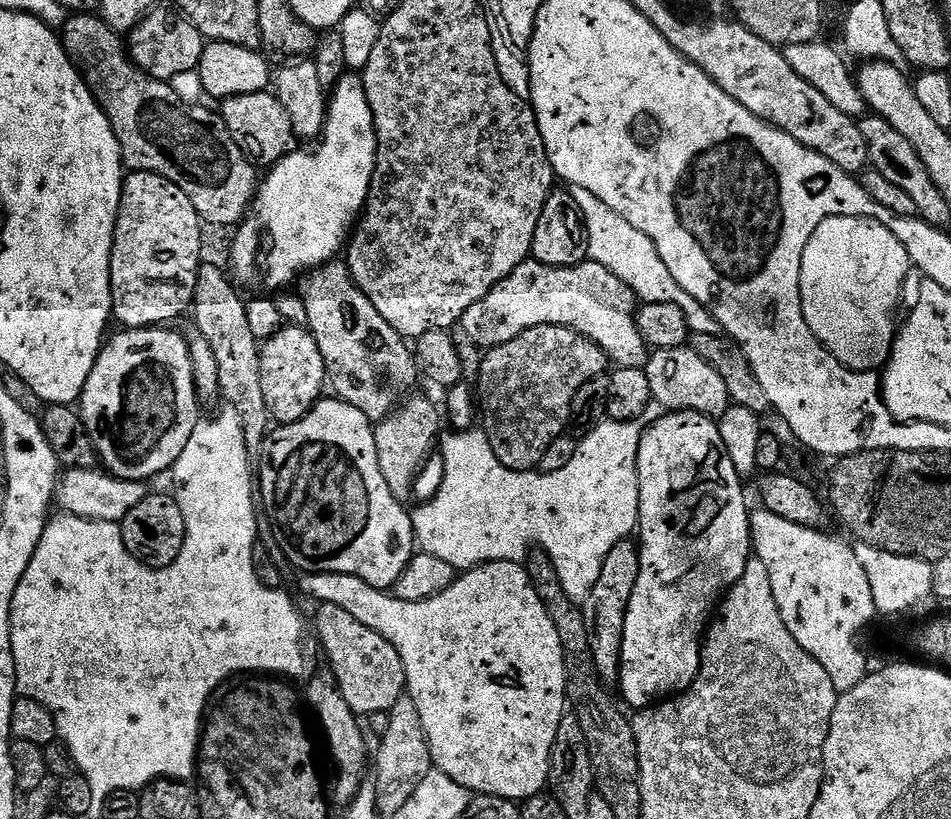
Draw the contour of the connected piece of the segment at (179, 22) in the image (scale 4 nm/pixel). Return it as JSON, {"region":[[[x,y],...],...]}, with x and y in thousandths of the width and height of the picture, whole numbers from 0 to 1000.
{"region":[[[169,7],[162,11],[132,44],[132,62],[139,77],[148,83],[154,92],[174,100],[179,100],[187,90],[207,87],[217,53],[215,43],[205,34],[197,20],[178,10]]]}

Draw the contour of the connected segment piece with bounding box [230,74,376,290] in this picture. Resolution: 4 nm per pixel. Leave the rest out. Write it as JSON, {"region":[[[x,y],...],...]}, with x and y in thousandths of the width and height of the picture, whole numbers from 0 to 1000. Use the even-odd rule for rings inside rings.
{"region":[[[363,90],[352,105],[345,123],[341,159],[332,178],[332,186],[308,183],[281,206],[279,215],[282,216],[279,220],[277,216],[264,255],[247,280],[248,289],[244,293],[242,332],[253,348],[299,354],[307,346],[310,348],[321,335],[350,321],[356,314],[353,313],[356,308],[359,311],[372,282],[372,275],[384,258],[387,234],[391,230],[391,215],[395,211],[393,139],[377,92]]]}

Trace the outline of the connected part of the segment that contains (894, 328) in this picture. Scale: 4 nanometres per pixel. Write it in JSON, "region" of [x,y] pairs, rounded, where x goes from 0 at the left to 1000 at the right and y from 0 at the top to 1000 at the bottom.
{"region":[[[923,264],[898,269],[873,269],[854,291],[845,315],[845,371],[852,400],[856,400],[869,422],[869,435],[881,440],[891,454],[924,455],[938,436],[938,416],[944,404],[942,375],[955,342],[957,319],[953,300],[944,295],[943,283]]]}

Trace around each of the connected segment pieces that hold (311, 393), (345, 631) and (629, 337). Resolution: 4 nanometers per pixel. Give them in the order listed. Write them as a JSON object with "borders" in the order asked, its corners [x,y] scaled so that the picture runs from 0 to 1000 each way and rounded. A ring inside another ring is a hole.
{"borders":[[[[300,398],[292,408],[277,416],[273,446],[275,481],[280,481],[283,509],[291,519],[313,515],[327,501],[329,493],[342,482],[345,453],[334,427],[334,418],[330,418],[327,405],[319,400]]],[[[338,737],[331,745],[332,772],[336,775],[336,786],[341,790],[342,803],[345,805],[344,814],[358,840],[360,852],[364,852],[364,862],[368,862],[368,867],[372,867],[379,877],[399,868],[409,869],[414,857],[426,850],[429,839],[427,818],[423,813],[423,803],[419,803],[419,794],[414,794],[414,789],[406,779],[402,779],[402,774],[389,769],[389,764],[381,764],[376,755],[364,750],[360,740]]],[[[556,315],[528,344],[524,344],[524,349],[519,349],[519,354],[515,354],[511,364],[498,369],[498,374],[488,381],[486,399],[490,408],[494,408],[494,413],[498,413],[501,424],[506,427],[528,422],[528,418],[536,418],[536,413],[545,413],[545,408],[562,398],[601,400],[628,420],[648,449],[676,449],[681,443],[683,426],[669,397],[670,380],[669,358],[662,354],[662,349],[658,349],[658,344],[641,335],[637,325],[615,320],[605,322],[603,327],[584,327]]]]}

